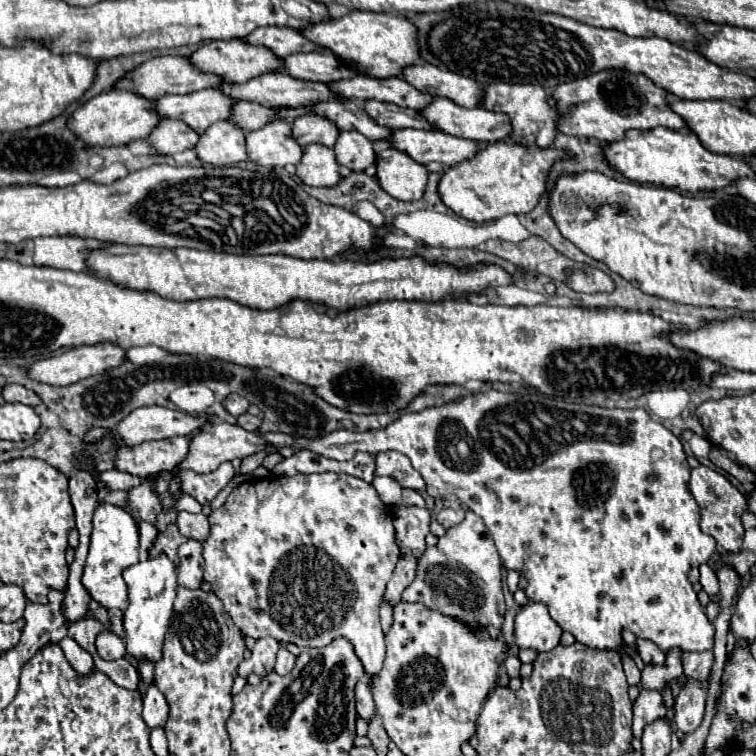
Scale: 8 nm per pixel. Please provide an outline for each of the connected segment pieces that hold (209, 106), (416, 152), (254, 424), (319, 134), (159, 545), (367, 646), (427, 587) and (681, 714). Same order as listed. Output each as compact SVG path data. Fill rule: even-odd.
M203 89L187 95L163 95L153 99L161 117L185 121L197 133L203 133L219 119L227 119L233 103L235 99L221 95L219 89Z
M393 129L391 137L385 139L385 143L407 153L417 163L437 161L447 167L471 159L477 153L475 141L453 137L443 131L425 129Z
M243 413L237 417L237 425L247 431L259 431L259 417L253 417L249 413Z
M303 115L293 123L293 139L305 147L309 143L319 143L325 147L333 147L339 129L329 119L321 119L317 115Z
M169 525L163 533L157 535L155 545L149 551L149 557L159 557L159 555L167 555L175 565L179 563L177 559L177 549L179 545L183 545L187 541L187 537L183 537L177 529L177 525Z
M325 471L325 473L297 473L293 477L275 477L269 475L265 479L253 479L253 481L245 481L239 487L235 487L231 491L231 495L227 497L227 501L219 507L213 509L209 515L209 523L211 523L211 533L209 537L203 541L203 579L211 585L213 593L223 601L225 613L229 613L229 617L233 619L233 623L241 629L243 635L253 637L253 639L261 639L261 637L273 637L281 643L293 643L301 649L307 647L325 647L329 645L329 637L347 637L349 641L353 641L355 653L363 663L365 669L365 677L369 683L373 683L373 679L379 675L379 671L383 669L383 661L385 661L385 637L381 633L381 623L379 623L379 605L381 605L381 597L385 593L385 585L391 579L393 567L397 565L401 551L395 543L395 529L393 529L393 515L385 509L385 505L381 503L375 487L363 479L357 479L353 475L347 473L333 473L333 471Z
M467 511L459 525L447 529L447 533L439 537L437 545L427 547L419 559L417 575L403 591L401 601L423 603L427 609L437 609L441 615L449 615L459 623L465 623L471 631L487 631L491 639L497 639L505 615L501 567L503 565L499 553L495 551L493 537L489 535L483 519L473 511Z
M693 679L687 687L679 691L679 697L675 701L673 721L675 721L675 729L681 735L689 735L701 725L705 713L705 699L707 699L707 689Z

